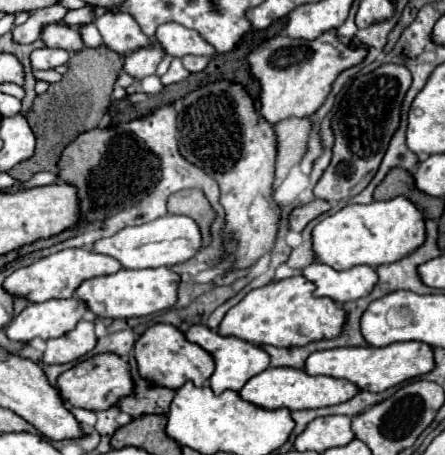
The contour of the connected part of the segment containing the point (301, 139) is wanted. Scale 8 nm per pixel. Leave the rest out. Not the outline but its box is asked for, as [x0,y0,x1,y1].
[274,118,312,188]

